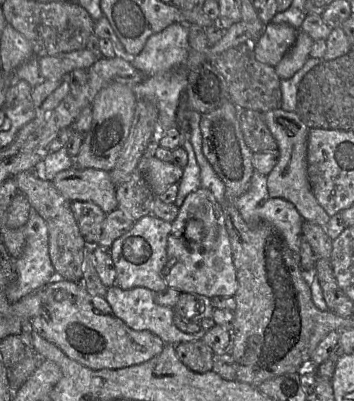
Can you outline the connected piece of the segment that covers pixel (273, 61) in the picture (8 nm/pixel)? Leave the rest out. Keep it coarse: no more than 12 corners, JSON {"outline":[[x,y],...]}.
{"outline":[[266,24],[251,44],[255,58],[275,67],[298,30]]}

